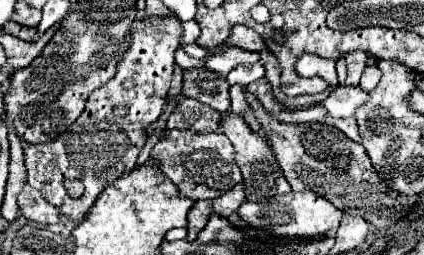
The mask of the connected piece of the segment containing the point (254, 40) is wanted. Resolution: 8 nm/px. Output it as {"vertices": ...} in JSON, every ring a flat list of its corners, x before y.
{"vertices":[[244,25,234,26,226,43,232,43,234,47,246,49,246,51,262,51,266,47,264,39,260,35,256,35,252,29,246,29]]}

